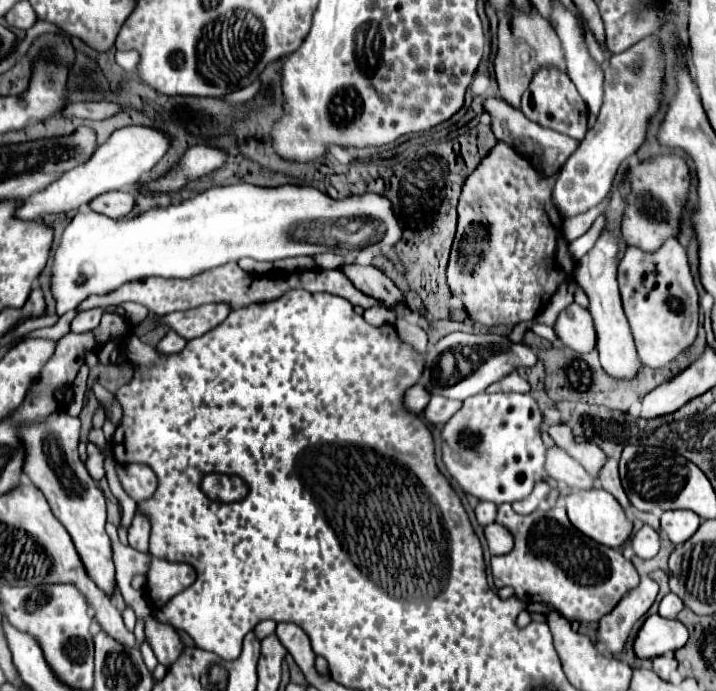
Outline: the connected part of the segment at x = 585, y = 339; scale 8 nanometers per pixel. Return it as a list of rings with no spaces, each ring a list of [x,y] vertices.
[[[576,303],[568,305],[556,317],[554,333],[562,341],[564,347],[576,353],[590,353],[596,343],[596,331],[592,329],[592,317],[584,307]]]

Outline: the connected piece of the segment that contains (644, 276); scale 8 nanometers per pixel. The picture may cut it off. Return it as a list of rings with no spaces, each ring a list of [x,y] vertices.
[[[668,237],[654,253],[628,245],[620,261],[618,285],[636,351],[644,365],[664,367],[692,345],[698,329],[698,291],[690,275],[686,251],[676,237]]]

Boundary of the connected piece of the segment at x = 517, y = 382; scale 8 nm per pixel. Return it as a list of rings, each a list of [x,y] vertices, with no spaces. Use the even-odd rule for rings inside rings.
[[[510,373],[486,389],[486,393],[528,393],[528,391],[530,391],[528,381],[522,379],[518,373]]]

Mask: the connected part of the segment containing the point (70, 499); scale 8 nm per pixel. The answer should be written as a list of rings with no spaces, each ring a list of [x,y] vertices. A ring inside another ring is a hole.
[[[66,411],[56,413],[48,425],[40,425],[40,429],[32,429],[28,433],[28,465],[24,465],[24,473],[28,479],[44,493],[48,499],[52,513],[70,533],[80,559],[84,561],[88,573],[100,589],[112,593],[114,589],[114,563],[112,563],[112,549],[110,537],[106,535],[106,501],[102,491],[98,489],[96,481],[88,475],[86,467],[78,457],[78,443],[80,443],[80,419],[70,417]]]

